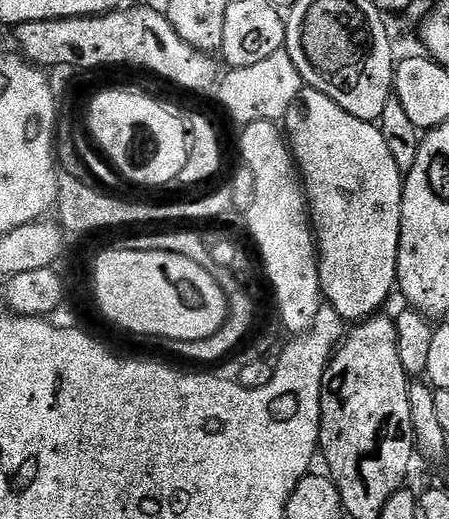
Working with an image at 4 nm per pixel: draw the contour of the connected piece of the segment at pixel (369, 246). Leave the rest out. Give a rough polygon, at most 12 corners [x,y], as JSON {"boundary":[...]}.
{"boundary":[[305,87],[282,120],[323,299],[398,281],[404,176],[375,123]]}

